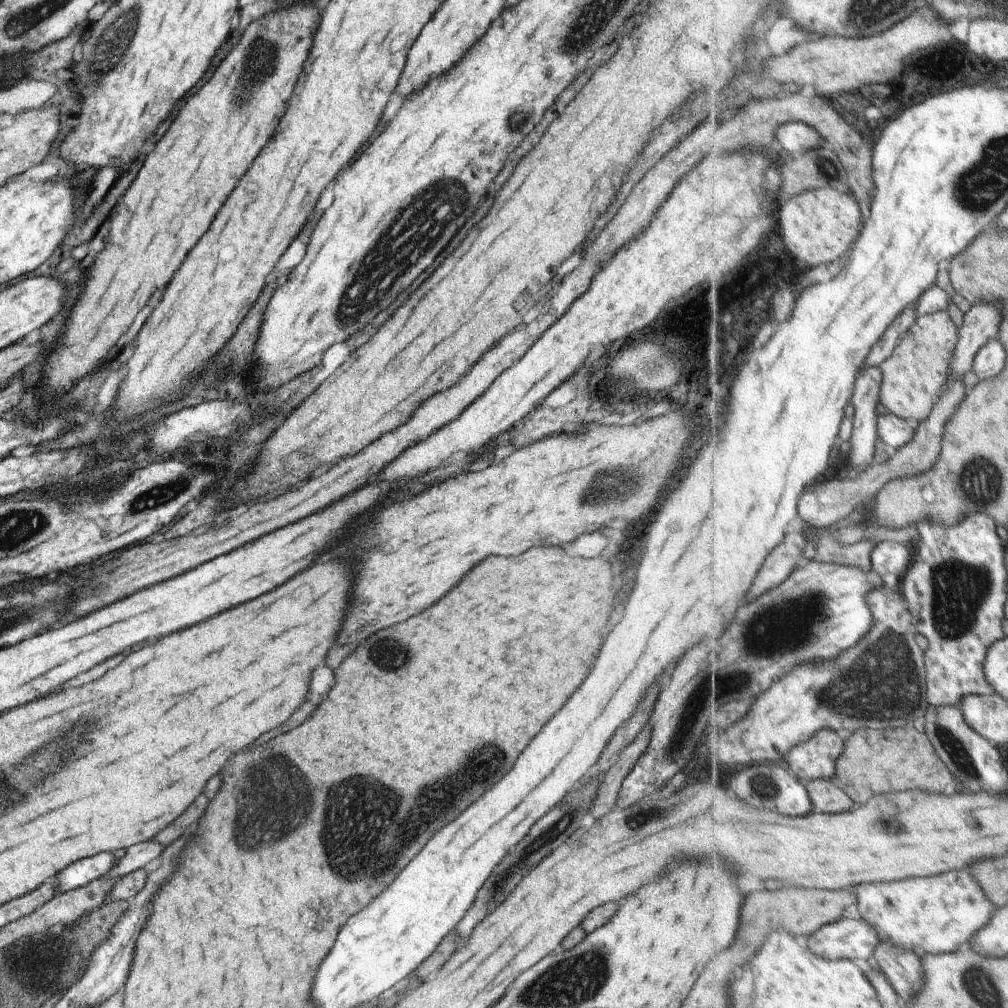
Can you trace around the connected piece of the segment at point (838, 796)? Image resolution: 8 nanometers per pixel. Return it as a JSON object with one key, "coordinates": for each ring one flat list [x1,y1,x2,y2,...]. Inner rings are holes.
{"coordinates":[[820,778,805,784,812,796,814,811,842,813,856,806,851,796,831,779]]}

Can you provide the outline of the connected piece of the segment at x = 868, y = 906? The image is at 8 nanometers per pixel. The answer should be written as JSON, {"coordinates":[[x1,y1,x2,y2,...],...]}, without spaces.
{"coordinates":[[965,870,933,876,933,878,909,878,901,882,875,882,857,887,858,907,861,916,872,922,881,936,887,936,898,947,915,951,919,956,927,953,950,953,967,944,994,918,993,908,999,909,984,891,981,883]]}

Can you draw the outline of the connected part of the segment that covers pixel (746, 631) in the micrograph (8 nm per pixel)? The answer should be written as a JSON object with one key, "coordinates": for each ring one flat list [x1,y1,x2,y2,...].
{"coordinates":[[816,557,809,562,804,561,801,568,797,568,795,574,791,574,781,586,763,594,763,600,757,598,749,602,745,608,741,606,735,622,727,628,721,640,703,640,701,644,691,648,665,678,656,694,646,721,648,728,652,729,650,739,632,770,623,778,615,807,627,808,643,797,654,796,659,788,678,772,697,772,698,768,691,766,698,766,707,720,711,714,719,714,723,704,735,699,753,700,761,696,761,693,767,692,776,680,788,675,797,664,813,662,815,659,838,659,839,652,859,643,875,623,872,610,865,600,868,592,873,589,876,587,869,584,865,570,849,565,834,565,819,561]]}

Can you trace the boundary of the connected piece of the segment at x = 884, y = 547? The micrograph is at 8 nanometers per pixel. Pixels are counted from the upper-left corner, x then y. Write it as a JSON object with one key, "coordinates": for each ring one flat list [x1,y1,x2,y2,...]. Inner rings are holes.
{"coordinates":[[881,541,874,544,869,553,869,561,872,562,871,570,877,572,882,580,886,580,885,583,893,587,897,586,899,578,903,582,904,574,911,564,911,552,905,544]]}

